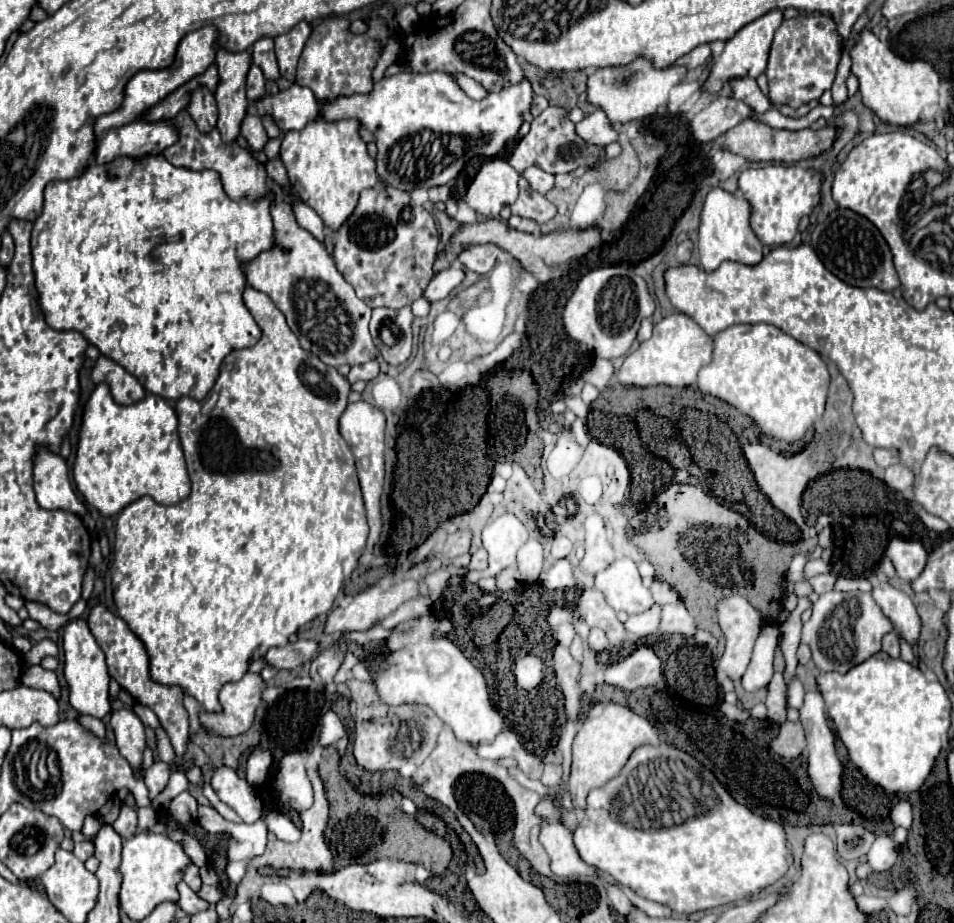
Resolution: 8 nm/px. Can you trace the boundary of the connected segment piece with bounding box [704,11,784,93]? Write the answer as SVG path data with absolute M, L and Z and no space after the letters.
M770 11L768 15L762 15L760 19L744 25L732 39L728 39L726 45L724 45L724 53L714 61L714 65L710 69L710 75L708 75L706 83L704 83L706 91L716 93L716 91L720 91L722 83L726 83L726 81L730 81L734 77L744 77L744 75L746 77L758 77L766 69L772 37L774 37L776 27L780 27L782 19L784 19L782 11Z

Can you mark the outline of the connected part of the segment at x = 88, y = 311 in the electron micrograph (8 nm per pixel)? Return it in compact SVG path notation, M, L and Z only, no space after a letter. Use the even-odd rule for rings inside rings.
M162 155L144 157L142 161L130 161L126 157L120 157L106 167L90 165L88 171L84 171L84 175L80 175L80 177L48 183L42 215L34 221L34 229L32 229L32 261L34 261L32 265L34 265L34 275L36 275L38 301L44 311L46 323L52 329L58 329L58 331L72 329L72 331L82 333L86 337L86 341L96 345L102 355L120 363L130 375L136 375L136 379L140 381L140 385L146 391L160 395L162 399L168 399L168 401L176 401L178 397L184 397L184 395L192 397L196 401L202 401L218 377L222 359L234 349L244 349L244 347L254 345L262 335L260 327L256 325L256 321L252 319L250 311L246 309L246 305L242 301L246 277L240 271L240 261L254 259L260 251L270 249L272 243L274 243L274 237L272 237L270 199L262 199L256 203L232 201L224 193L220 175L216 171L210 171L210 169L190 171L184 167L174 167ZM152 247L158 247L156 261L148 259L148 251Z

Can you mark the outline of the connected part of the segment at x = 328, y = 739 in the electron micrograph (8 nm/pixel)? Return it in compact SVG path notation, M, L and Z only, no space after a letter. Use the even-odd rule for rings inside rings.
M329 710L320 720L320 735L318 735L318 743L320 745L332 745L334 741L338 741L344 735L344 725L340 721L340 717Z

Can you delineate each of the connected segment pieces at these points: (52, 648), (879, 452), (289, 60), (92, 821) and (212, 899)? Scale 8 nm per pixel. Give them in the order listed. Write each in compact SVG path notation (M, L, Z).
M42 639L36 647L32 647L30 653L24 655L24 659L26 659L26 663L40 663L40 659L46 655L54 655L54 657L58 655L58 647L52 639Z
M878 447L878 449L874 451L874 459L876 459L876 463L878 463L880 467L884 467L884 469L900 461L896 449L882 449L882 447Z
M298 23L296 27L292 27L292 31L286 31L284 35L276 35L274 43L276 43L276 55L278 55L278 65L280 65L280 73L282 77L294 81L294 73L296 73L296 63L300 59L300 51L304 49L304 43L308 41L312 27L310 23Z
M88 815L88 817L84 819L84 827L82 827L82 833L84 833L84 837L92 839L92 837L98 833L100 825L102 825L102 821L100 821L98 817L94 817L94 815Z
M202 885L200 887L200 891L196 893L196 895L200 895L204 901L208 901L210 905L214 905L214 903L218 903L220 901L220 891L218 889L214 889L214 887L210 887L210 885Z

